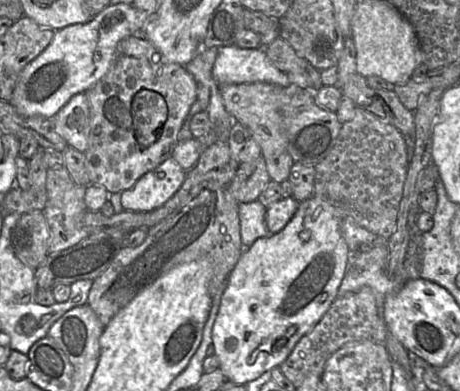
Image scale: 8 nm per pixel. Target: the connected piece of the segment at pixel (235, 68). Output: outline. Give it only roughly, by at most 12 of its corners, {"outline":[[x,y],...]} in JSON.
{"outline":[[218,47],[219,86],[263,82],[287,87],[264,48]]}

